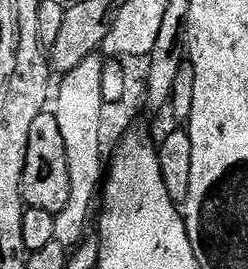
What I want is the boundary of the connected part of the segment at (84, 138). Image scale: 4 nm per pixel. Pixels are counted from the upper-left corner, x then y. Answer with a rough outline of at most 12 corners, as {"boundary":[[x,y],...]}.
{"boundary":[[105,62],[71,68],[55,90],[71,196],[53,241],[86,241],[107,172]]}

